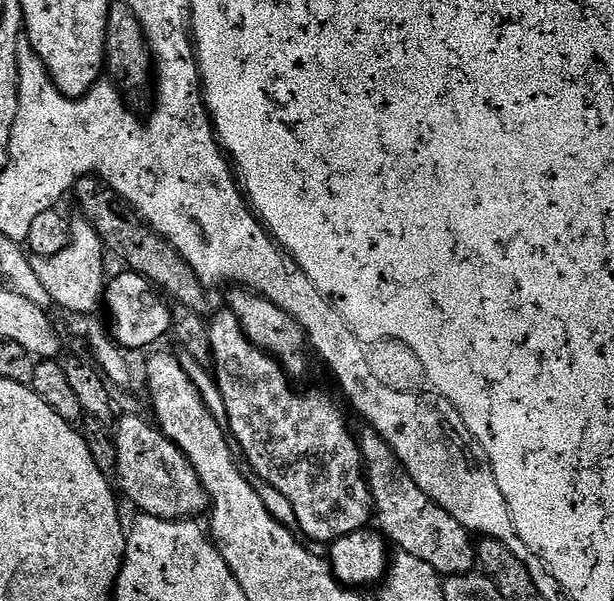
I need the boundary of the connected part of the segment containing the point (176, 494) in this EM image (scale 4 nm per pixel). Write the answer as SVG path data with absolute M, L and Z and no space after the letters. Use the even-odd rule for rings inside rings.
M122 414L118 431L112 437L116 450L116 486L121 497L126 497L147 518L180 522L197 519L197 514L205 515L208 499L190 462L162 435L157 425L146 423L140 414Z

